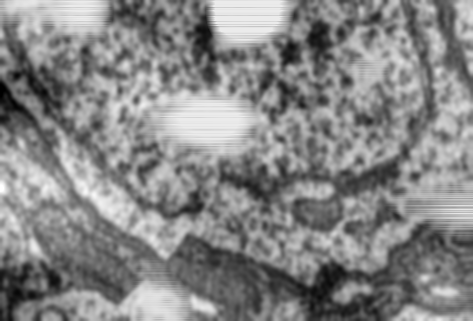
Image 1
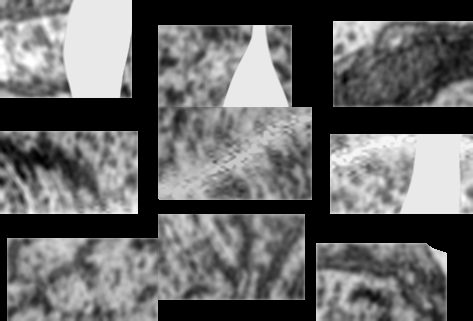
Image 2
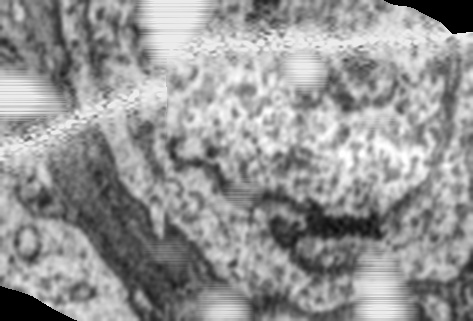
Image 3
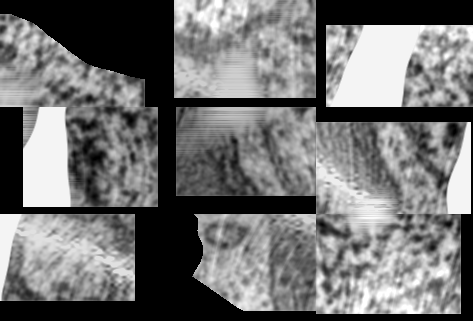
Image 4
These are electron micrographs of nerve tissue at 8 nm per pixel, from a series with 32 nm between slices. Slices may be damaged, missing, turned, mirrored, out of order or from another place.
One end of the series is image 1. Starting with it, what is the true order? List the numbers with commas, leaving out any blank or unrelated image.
1, 3, 4, 2

